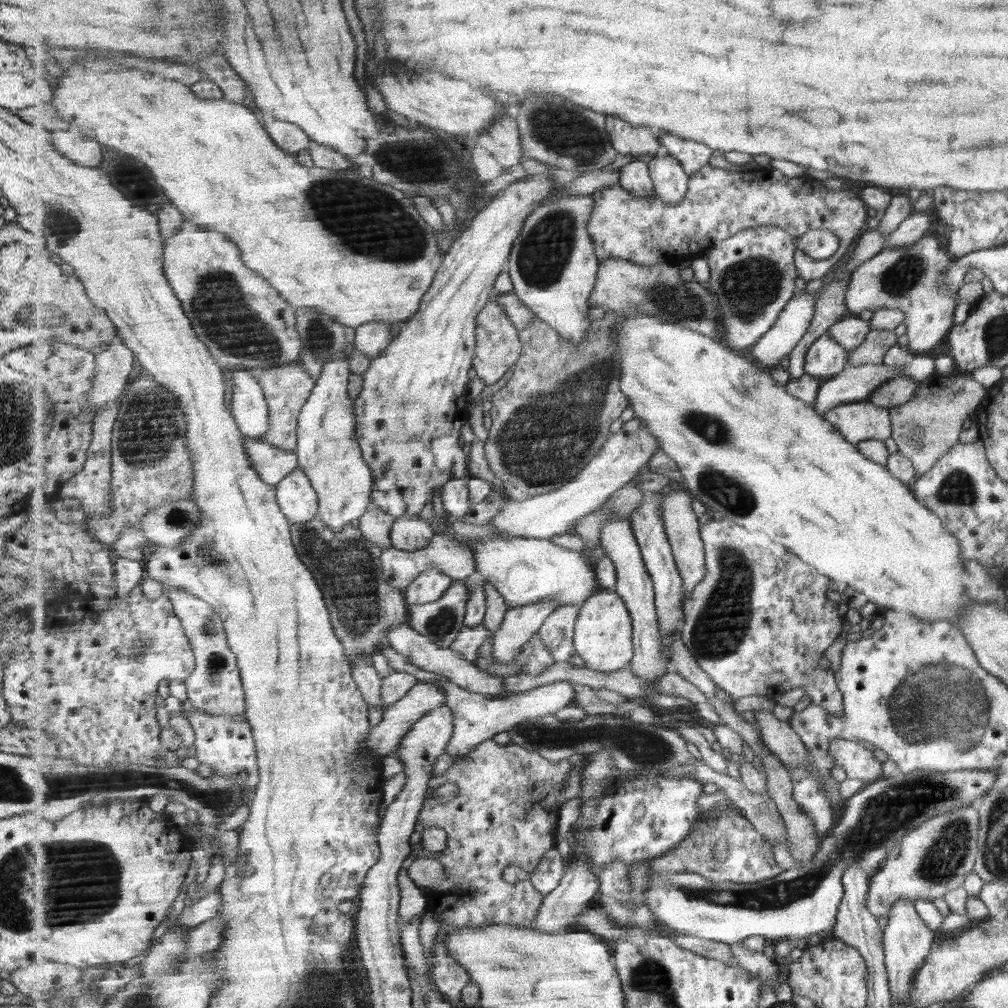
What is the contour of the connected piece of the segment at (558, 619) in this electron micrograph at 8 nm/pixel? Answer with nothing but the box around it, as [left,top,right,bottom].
[540,605,579,662]

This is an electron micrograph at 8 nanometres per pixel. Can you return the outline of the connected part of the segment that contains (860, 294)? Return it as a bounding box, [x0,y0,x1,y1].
[846,232,955,352]

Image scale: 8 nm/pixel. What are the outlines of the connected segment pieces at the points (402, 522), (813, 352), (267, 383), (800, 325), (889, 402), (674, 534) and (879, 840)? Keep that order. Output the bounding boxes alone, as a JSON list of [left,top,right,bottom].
[[392,517,433,552],[806,333,849,382],[258,362,316,450],[745,291,818,367],[867,375,922,409],[661,484,708,601],[639,768,995,946]]

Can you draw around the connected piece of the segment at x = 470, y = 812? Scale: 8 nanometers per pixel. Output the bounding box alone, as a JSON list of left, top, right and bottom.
[419,739,577,1002]

